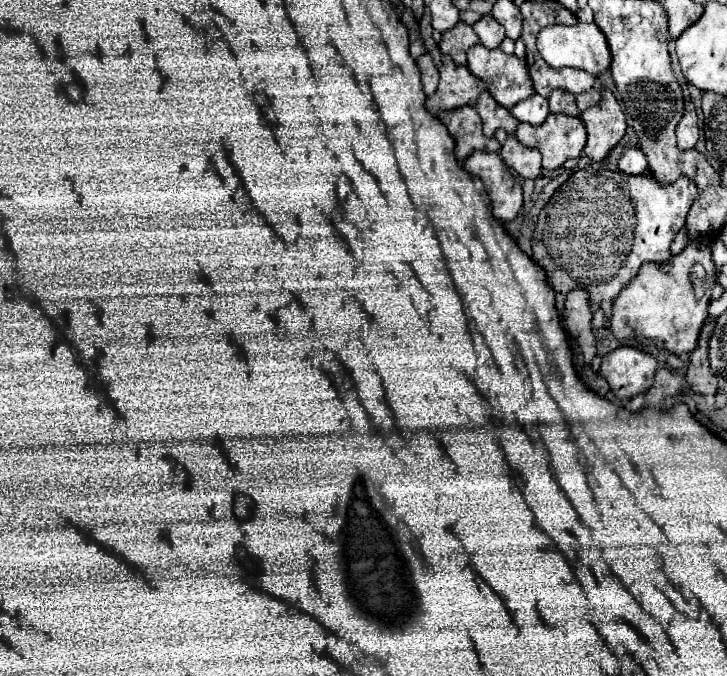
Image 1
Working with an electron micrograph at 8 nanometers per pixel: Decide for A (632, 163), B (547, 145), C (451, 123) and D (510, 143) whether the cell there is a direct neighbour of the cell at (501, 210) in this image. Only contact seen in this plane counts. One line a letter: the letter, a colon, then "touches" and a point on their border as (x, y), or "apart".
A: apart
B: apart
C: touches (481, 151)
D: touches (508, 167)

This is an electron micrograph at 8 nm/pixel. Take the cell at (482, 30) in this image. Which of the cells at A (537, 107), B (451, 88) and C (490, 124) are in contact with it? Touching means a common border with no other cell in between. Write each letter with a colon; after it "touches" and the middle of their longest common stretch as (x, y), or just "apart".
A: apart
B: apart
C: apart

